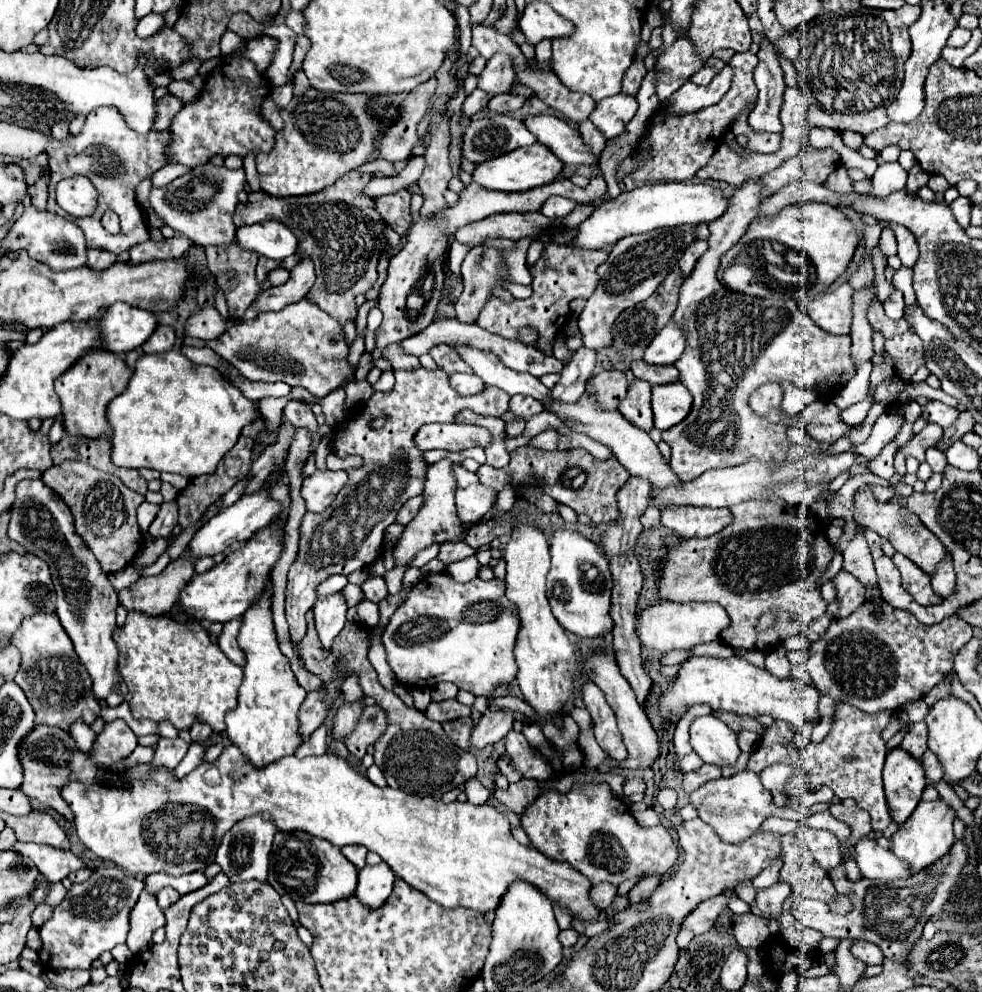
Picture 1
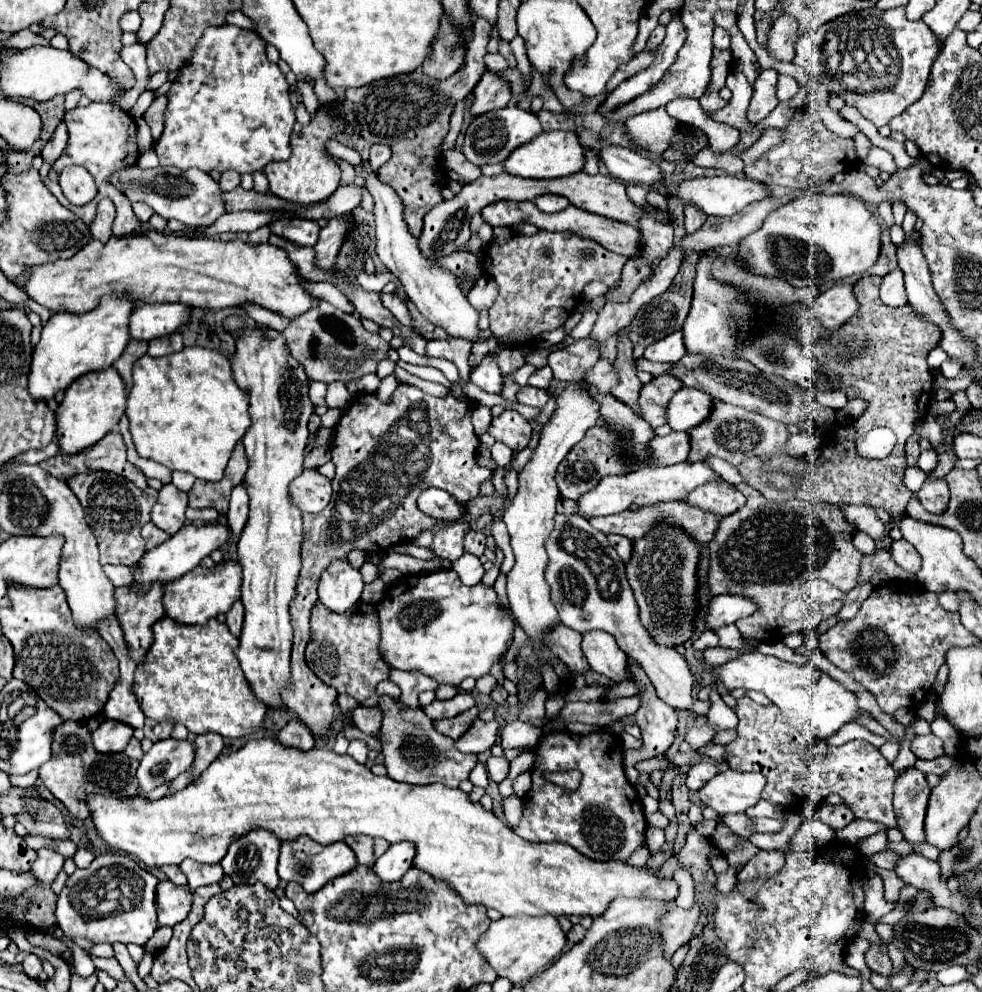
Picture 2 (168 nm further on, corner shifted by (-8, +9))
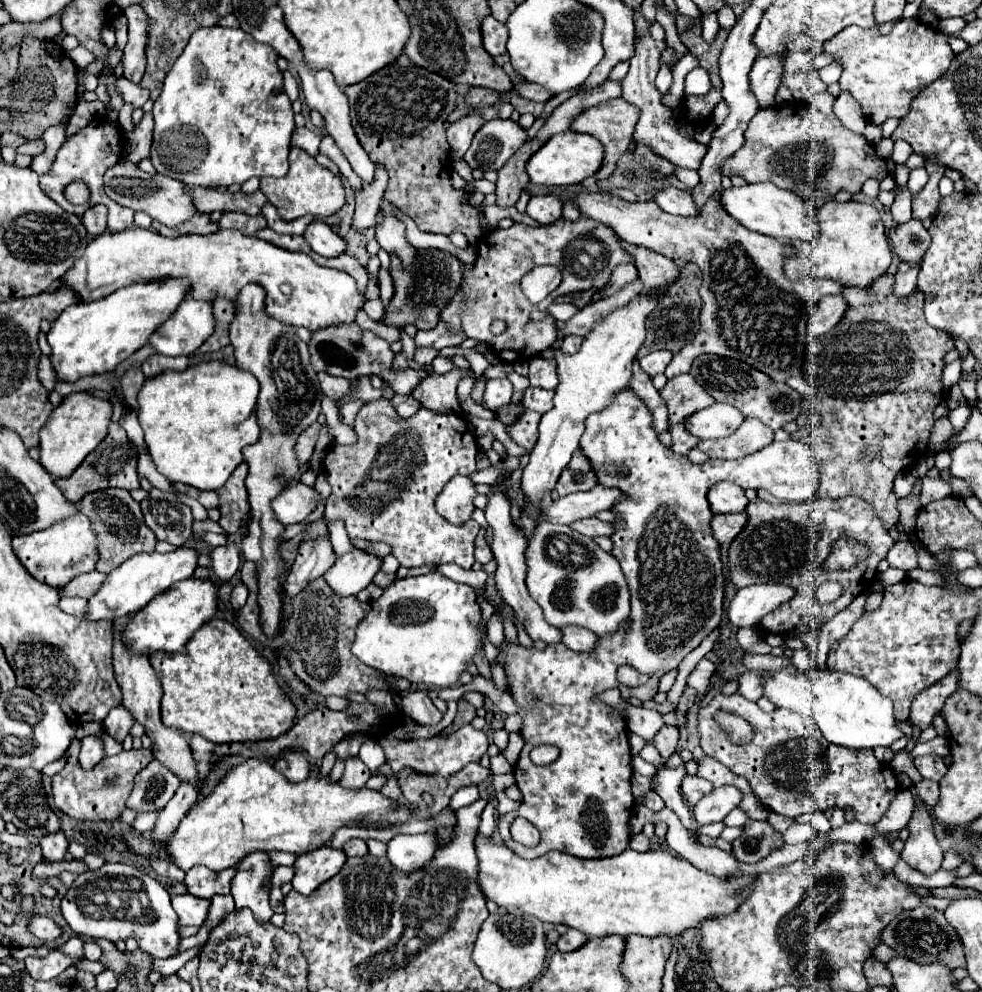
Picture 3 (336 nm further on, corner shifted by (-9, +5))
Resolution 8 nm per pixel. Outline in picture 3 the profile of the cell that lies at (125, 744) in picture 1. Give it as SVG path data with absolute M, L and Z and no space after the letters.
M84 737L78 753L78 763L82 765L82 769L92 769L94 765L100 763L102 757L104 757L104 751L102 751L100 737Z

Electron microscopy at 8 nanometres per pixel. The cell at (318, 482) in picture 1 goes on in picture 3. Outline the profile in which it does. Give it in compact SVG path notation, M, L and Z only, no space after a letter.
M298 483L298 485L286 487L272 501L272 511L274 511L274 517L282 525L300 523L316 509L318 499L320 499L320 495L312 487L306 487L304 483Z

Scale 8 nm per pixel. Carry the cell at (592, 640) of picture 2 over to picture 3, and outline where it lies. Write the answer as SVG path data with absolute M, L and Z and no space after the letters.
M566 625L562 627L562 643L572 651L590 651L596 645L596 635L590 629Z

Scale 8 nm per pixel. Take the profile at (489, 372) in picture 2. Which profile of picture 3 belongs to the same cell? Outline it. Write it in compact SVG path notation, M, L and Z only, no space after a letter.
M504 377L504 379L490 379L486 383L486 393L484 393L484 403L490 411L498 411L506 405L510 405L512 399L512 383Z

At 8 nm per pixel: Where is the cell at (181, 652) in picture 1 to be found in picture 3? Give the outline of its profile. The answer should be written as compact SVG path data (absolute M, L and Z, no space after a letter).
M222 619L204 623L182 653L152 653L150 663L162 683L162 723L182 733L198 733L220 745L276 739L290 731L296 707L280 689L272 667L236 625Z

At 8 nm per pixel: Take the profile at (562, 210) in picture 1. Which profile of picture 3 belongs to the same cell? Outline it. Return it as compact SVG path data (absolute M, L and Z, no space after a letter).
M538 195L530 197L526 213L540 225L552 225L562 217L562 207L564 203L556 195Z

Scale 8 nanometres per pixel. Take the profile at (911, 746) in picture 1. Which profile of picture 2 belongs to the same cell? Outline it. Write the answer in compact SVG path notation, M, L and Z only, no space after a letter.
M929 733L925 737L915 737L911 741L911 751L919 759L937 759L943 755L943 741L939 737L935 737L933 733Z

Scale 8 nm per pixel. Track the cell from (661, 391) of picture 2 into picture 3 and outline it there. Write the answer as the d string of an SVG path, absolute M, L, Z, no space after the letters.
M690 373L668 379L668 383L660 391L660 395L668 405L670 425L676 425L676 423L684 421L686 417L690 417L692 413L696 413L698 409L706 409L712 403L716 403L714 397L710 397L706 393L706 389L702 389Z

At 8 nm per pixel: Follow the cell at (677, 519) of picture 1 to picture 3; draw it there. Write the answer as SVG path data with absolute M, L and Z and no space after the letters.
M716 483L708 491L708 501L712 513L742 513L750 503L744 489L734 483Z

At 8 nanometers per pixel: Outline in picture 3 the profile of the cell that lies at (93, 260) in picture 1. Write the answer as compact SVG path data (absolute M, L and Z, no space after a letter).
M94 205L90 209L86 209L86 213L82 215L82 225L86 227L86 231L96 237L102 235L106 229L106 207L104 205Z

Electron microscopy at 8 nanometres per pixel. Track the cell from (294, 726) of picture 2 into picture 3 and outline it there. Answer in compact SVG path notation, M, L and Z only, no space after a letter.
M288 751L284 757L274 759L274 767L288 779L288 781L304 781L310 773L308 759L302 751Z

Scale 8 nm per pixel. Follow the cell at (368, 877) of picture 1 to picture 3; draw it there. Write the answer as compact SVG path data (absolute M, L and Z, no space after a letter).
M418 833L418 835L396 835L388 843L388 859L398 871L410 873L420 869L434 857L438 849L436 833Z

